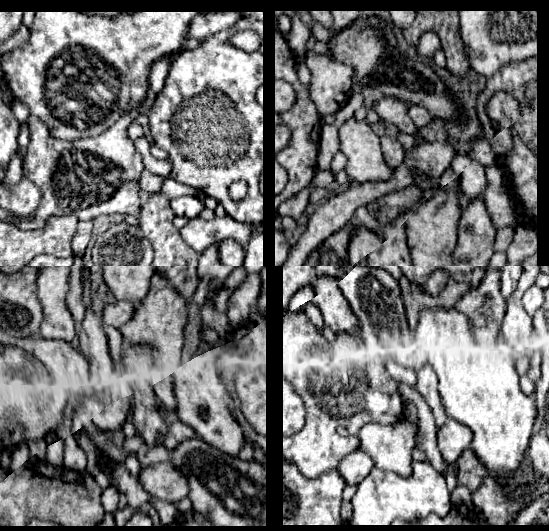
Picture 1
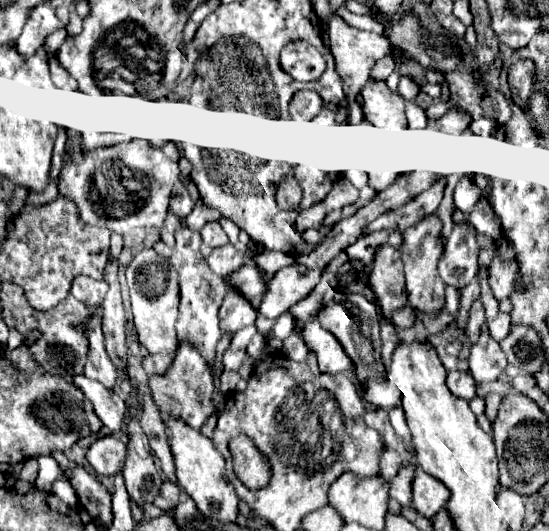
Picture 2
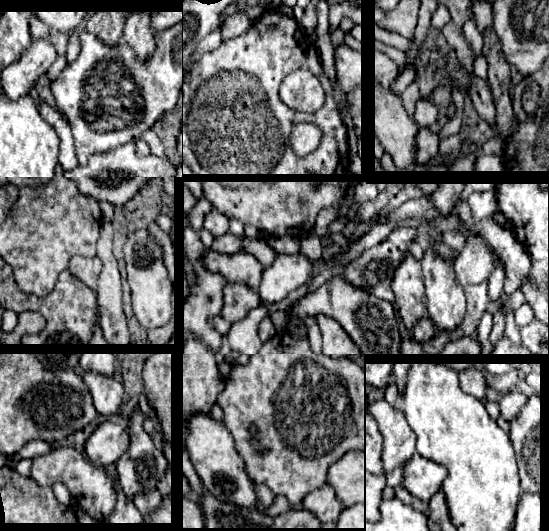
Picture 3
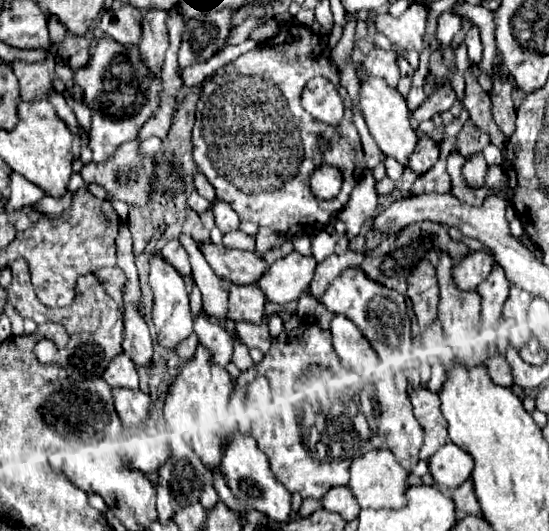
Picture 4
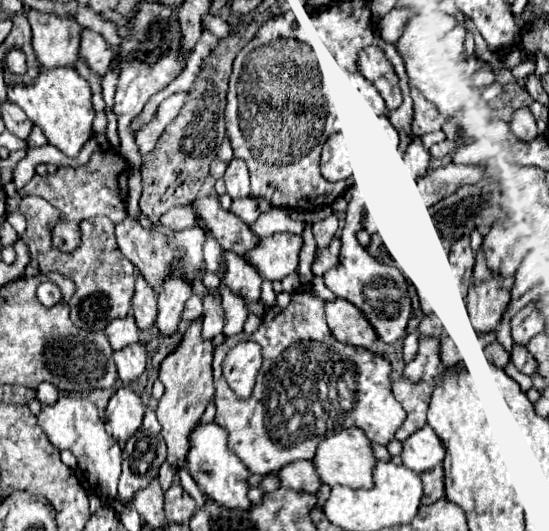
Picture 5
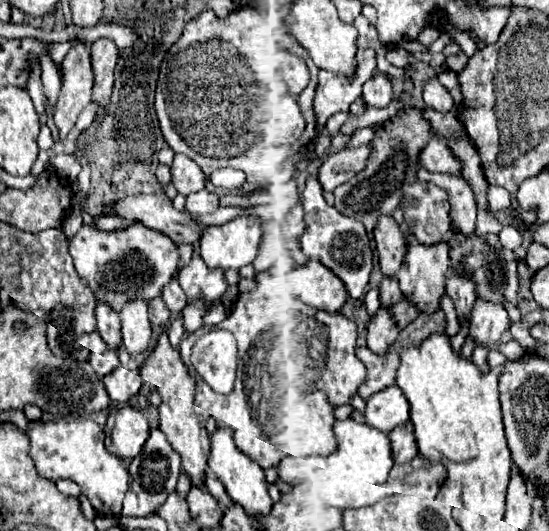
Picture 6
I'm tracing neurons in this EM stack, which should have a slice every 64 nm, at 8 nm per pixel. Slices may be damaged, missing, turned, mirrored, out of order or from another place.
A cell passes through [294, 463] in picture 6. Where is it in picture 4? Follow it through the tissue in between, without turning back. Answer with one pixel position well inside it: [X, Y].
[339, 500]

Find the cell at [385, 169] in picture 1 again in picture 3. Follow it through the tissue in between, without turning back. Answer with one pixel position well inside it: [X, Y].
[388, 119]

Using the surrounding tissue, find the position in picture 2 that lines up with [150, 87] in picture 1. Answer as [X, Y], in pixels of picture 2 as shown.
[180, 41]

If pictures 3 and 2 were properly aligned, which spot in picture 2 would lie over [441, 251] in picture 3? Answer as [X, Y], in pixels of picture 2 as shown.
[425, 249]

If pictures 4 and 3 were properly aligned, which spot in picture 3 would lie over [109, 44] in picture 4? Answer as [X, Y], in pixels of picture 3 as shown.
[95, 55]

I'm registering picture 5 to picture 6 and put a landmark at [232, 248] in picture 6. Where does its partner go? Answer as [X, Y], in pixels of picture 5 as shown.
[268, 260]

